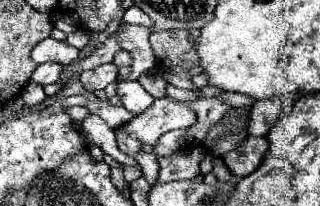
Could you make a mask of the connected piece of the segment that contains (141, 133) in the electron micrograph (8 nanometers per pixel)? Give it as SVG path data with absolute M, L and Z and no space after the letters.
M158 98L146 112L138 114L132 122L126 124L126 130L132 132L140 142L156 142L162 134L170 130L186 130L196 122L194 110L186 102L172 98Z

